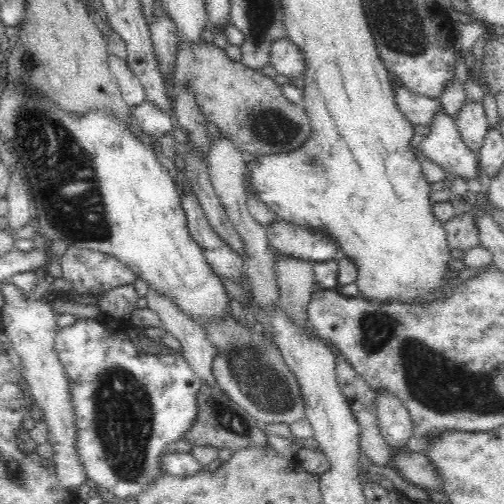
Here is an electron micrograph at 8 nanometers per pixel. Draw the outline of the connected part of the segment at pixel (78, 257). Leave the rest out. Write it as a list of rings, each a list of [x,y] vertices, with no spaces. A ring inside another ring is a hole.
[[[67,248],[62,255],[62,279],[72,284],[83,295],[108,292],[135,282],[137,275],[126,264],[108,253]]]

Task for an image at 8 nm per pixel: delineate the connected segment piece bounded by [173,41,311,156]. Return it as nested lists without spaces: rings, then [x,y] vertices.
[[[180,41],[177,44],[175,63],[173,78],[175,88],[179,90],[182,86],[189,86],[207,120],[217,126],[219,132],[228,137],[244,154],[278,156],[300,148],[308,140],[311,122],[304,107],[290,103],[281,91],[281,85],[274,82],[272,77],[265,76],[260,69],[253,70],[241,62],[234,62],[217,45],[203,41],[193,45]]]

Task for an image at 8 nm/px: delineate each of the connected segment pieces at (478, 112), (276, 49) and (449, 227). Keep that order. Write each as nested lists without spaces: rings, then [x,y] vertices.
[[[470,100],[462,102],[462,108],[454,116],[462,140],[472,152],[477,153],[488,132],[486,111],[482,101]]]
[[[288,39],[277,40],[270,49],[270,65],[277,75],[293,79],[303,78],[306,74],[304,55],[297,44]]]
[[[455,214],[450,220],[442,223],[442,229],[446,231],[444,235],[448,239],[448,249],[450,250],[464,252],[479,244],[478,229],[470,214]]]

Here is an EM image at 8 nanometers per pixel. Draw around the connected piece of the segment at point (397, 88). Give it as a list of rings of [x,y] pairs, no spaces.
[[[389,73],[388,79],[390,79],[390,85],[394,89],[394,101],[396,101],[398,111],[414,125],[424,124],[424,126],[428,126],[434,118],[434,114],[441,108],[440,99],[412,92],[399,82],[392,73]]]

